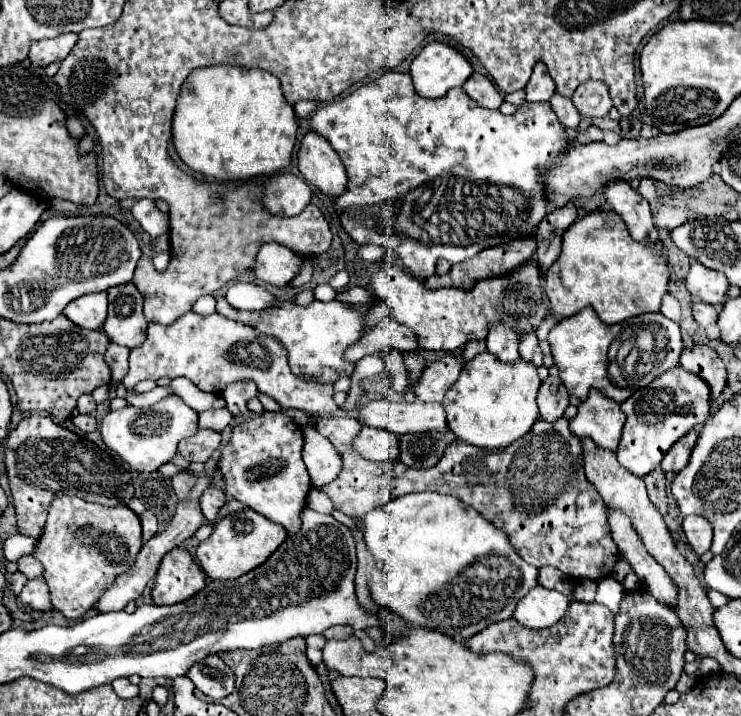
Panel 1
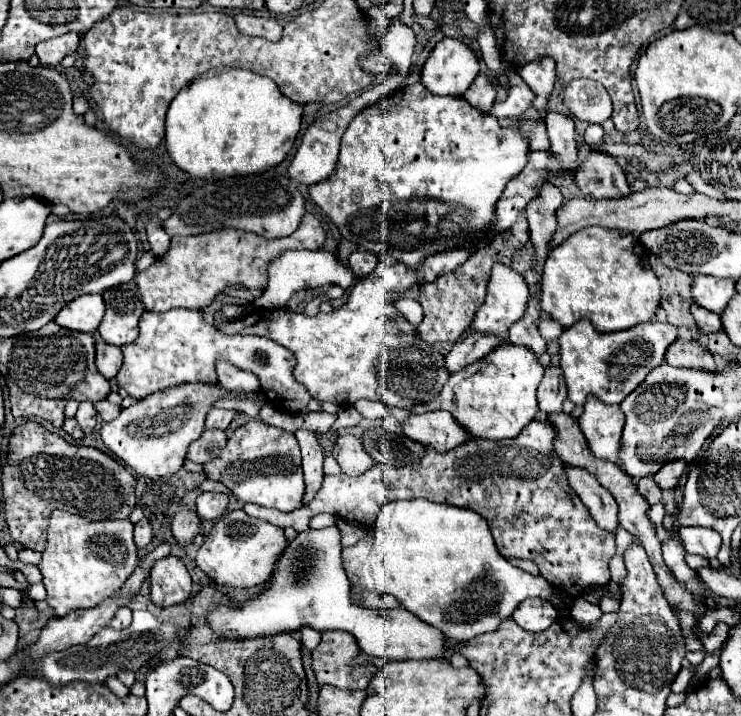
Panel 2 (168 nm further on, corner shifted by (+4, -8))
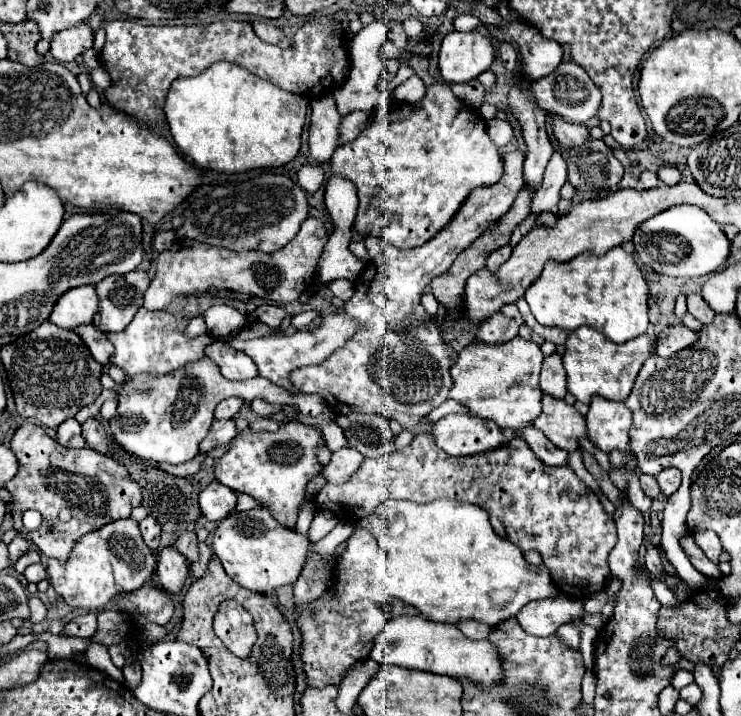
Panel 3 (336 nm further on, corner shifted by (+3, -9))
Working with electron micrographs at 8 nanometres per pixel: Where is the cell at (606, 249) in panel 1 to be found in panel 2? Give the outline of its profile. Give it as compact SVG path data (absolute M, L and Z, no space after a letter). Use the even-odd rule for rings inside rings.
M589 227L573 233L561 245L553 247L543 269L543 287L541 287L541 307L563 327L571 327L579 319L587 317L593 327L601 333L631 329L637 323L653 321L655 309L661 301L661 283L649 263L649 253L643 249L639 239L633 233L617 229Z

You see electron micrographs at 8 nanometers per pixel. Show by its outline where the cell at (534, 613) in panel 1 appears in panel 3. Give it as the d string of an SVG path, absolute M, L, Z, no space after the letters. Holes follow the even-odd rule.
M558 594L554 598L528 602L516 614L516 620L528 634L550 636L558 630L558 626L572 622L574 618L582 618L582 616L584 616L584 600Z

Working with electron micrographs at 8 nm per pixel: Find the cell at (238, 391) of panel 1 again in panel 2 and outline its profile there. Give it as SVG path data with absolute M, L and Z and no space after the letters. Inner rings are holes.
M221 361L221 365L217 365L217 377L219 377L219 385L227 391L233 391L233 393L259 391L259 381L257 381L257 377L253 377L253 373L233 369L231 365L225 365L223 361Z

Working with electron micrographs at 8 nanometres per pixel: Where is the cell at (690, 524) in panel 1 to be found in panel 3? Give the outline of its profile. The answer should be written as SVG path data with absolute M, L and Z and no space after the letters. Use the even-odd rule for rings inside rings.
M694 532L694 540L698 540L698 546L704 550L704 554L718 564L718 556L722 554L720 538L714 532Z

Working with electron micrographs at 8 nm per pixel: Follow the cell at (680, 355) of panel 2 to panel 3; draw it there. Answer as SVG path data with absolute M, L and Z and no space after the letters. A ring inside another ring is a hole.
M676 324L676 326L670 326L668 334L658 340L658 346L654 348L654 352L662 358L670 358L670 354L676 354L686 346L692 346L696 340L698 340L696 332L684 328L682 324Z

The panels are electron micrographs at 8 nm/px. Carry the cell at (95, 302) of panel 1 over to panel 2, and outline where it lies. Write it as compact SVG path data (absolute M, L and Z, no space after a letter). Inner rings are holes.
M85 295L77 297L77 301L71 301L61 309L61 313L55 317L55 323L71 329L71 331L83 331L83 333L95 333L101 319L105 315L105 303L101 295Z

